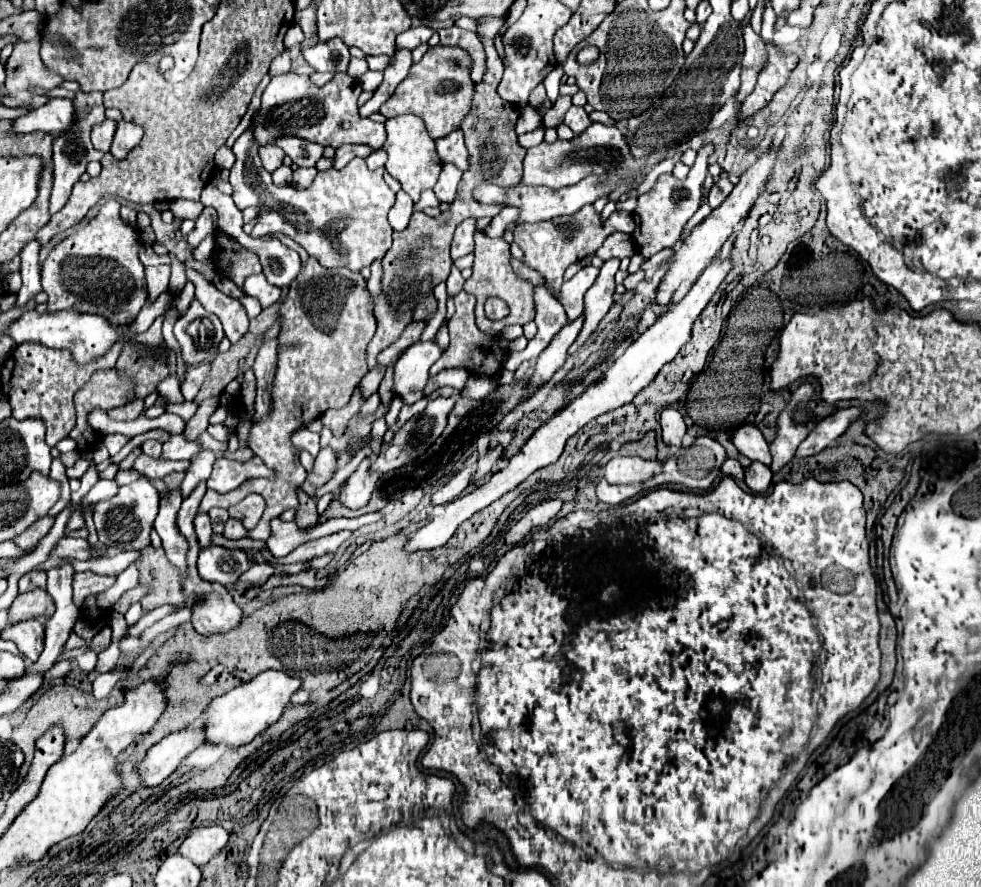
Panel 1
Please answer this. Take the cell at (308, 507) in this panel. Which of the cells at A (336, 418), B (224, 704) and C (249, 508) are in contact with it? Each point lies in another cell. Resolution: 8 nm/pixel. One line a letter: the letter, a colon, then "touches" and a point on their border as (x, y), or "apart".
A: apart
B: apart
C: apart

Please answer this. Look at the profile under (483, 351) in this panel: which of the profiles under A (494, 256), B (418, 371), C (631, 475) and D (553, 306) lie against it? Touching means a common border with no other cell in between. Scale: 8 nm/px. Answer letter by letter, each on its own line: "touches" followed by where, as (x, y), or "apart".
A: touches (475, 315)
B: touches (434, 363)
C: apart
D: touches (504, 359)

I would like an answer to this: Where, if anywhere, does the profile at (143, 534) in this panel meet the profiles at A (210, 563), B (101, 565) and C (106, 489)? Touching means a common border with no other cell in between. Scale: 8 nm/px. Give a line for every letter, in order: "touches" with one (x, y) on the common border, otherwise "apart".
A: apart
B: touches (126, 550)
C: touches (109, 498)

